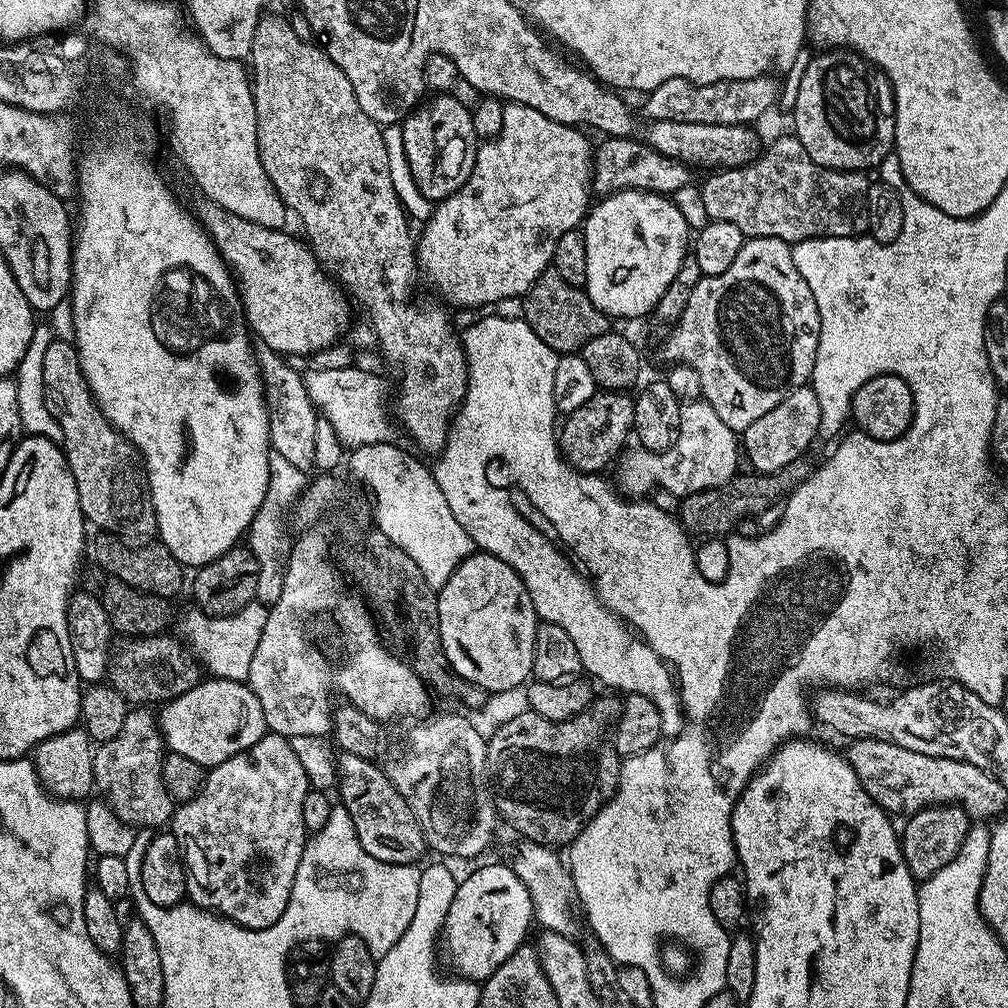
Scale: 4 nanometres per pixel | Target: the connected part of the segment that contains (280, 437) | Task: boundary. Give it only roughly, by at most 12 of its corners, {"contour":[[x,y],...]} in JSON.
{"contour":[[255,353],[271,451],[313,467],[318,413],[280,353]]}

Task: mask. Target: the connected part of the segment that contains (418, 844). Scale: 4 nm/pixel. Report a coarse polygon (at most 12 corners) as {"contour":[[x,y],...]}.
{"contour":[[337,759],[341,807],[362,850],[417,863],[424,835],[383,769]]}

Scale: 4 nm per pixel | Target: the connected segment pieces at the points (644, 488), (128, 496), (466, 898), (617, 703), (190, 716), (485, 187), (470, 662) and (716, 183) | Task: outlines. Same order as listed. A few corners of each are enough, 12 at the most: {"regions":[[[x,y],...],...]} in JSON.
{"regions":[[[703,398],[681,403],[670,450],[615,465],[628,498],[678,497],[738,475],[737,433]],[[75,343],[42,354],[46,410],[84,519],[157,535],[148,473],[88,389]],[[507,863],[457,883],[442,948],[483,982],[529,939],[530,890]],[[623,699],[488,737],[492,800],[571,845],[620,787]],[[203,679],[167,701],[167,749],[216,767],[268,732],[239,680]],[[505,103],[419,233],[449,305],[523,297],[590,211],[594,144]],[[473,551],[438,589],[442,650],[488,694],[532,676],[522,578]],[[795,134],[700,188],[708,219],[794,245],[867,233],[869,177]]]}

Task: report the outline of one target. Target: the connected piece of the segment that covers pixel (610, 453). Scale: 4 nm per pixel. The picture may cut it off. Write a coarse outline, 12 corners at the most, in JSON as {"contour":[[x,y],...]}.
{"contour":[[598,390],[558,428],[564,459],[605,471],[633,435],[635,399]]}

